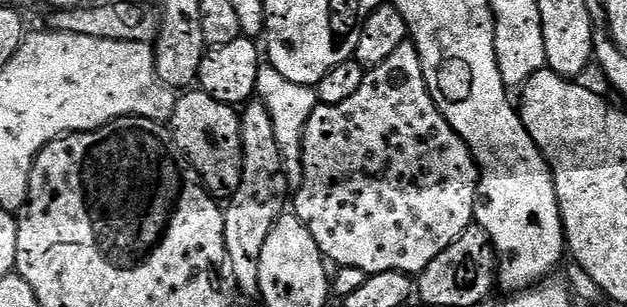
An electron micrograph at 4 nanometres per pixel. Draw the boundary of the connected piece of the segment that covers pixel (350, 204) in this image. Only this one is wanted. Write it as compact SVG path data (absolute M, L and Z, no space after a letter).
M411 40L399 44L399 48L395 48L395 52L387 56L387 60L383 60L383 64L372 67L366 73L363 84L359 84L359 92L355 92L355 96L343 100L343 104L334 106L318 104L314 108L311 120L307 120L305 125L301 151L303 152L305 182L302 186L296 187L291 206L297 218L309 229L311 236L315 236L315 244L319 244L322 254L330 263L337 262L338 267L359 268L367 276L379 272L403 272L416 276L423 272L423 268L427 268L427 264L431 264L431 260L435 260L435 256L439 256L439 252L443 252L443 248L451 248L451 244L455 244L455 240L463 236L466 228L474 225L473 213L479 193L481 171L473 158L473 153L469 150L469 145L453 131L451 124L439 112L427 88L427 80L423 76L417 49Z

